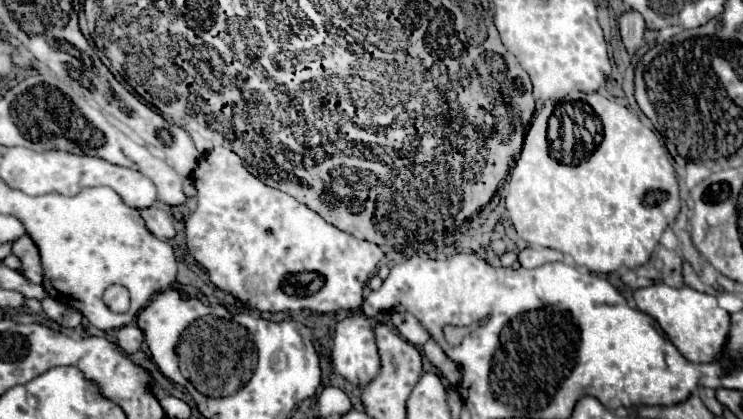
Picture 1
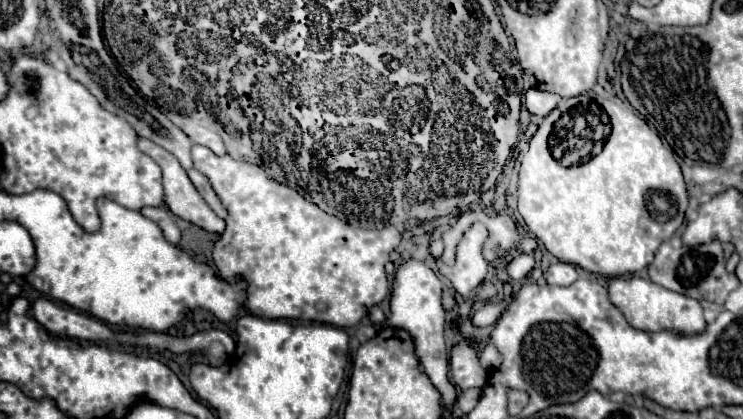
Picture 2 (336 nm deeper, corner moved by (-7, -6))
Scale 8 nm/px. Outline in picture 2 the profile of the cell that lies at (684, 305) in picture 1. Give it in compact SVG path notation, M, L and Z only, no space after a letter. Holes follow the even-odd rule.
M613 278L607 286L611 302L623 312L627 322L645 332L661 332L661 330L673 330L681 336L699 336L705 332L707 322L703 316L703 308L695 298L687 298L685 294L671 292L647 278Z

